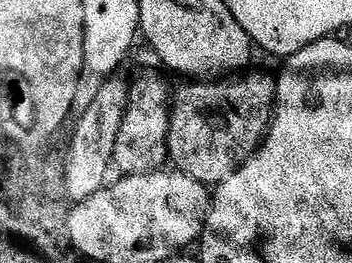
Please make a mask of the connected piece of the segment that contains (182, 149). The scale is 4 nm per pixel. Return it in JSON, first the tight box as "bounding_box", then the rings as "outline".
{"bounding_box":[168,72,276,187],"outline":[[[252,72],[211,83],[184,83],[188,85],[182,86],[172,101],[172,114],[168,117],[168,157],[179,172],[206,187],[219,185],[256,152],[272,122],[276,77]]]}

